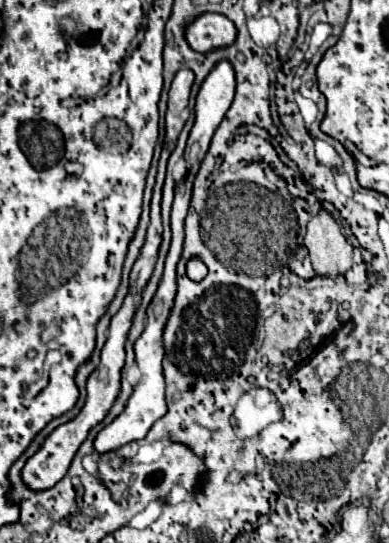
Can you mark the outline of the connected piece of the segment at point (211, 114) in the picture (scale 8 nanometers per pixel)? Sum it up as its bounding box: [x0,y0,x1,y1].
[187,62,235,148]

